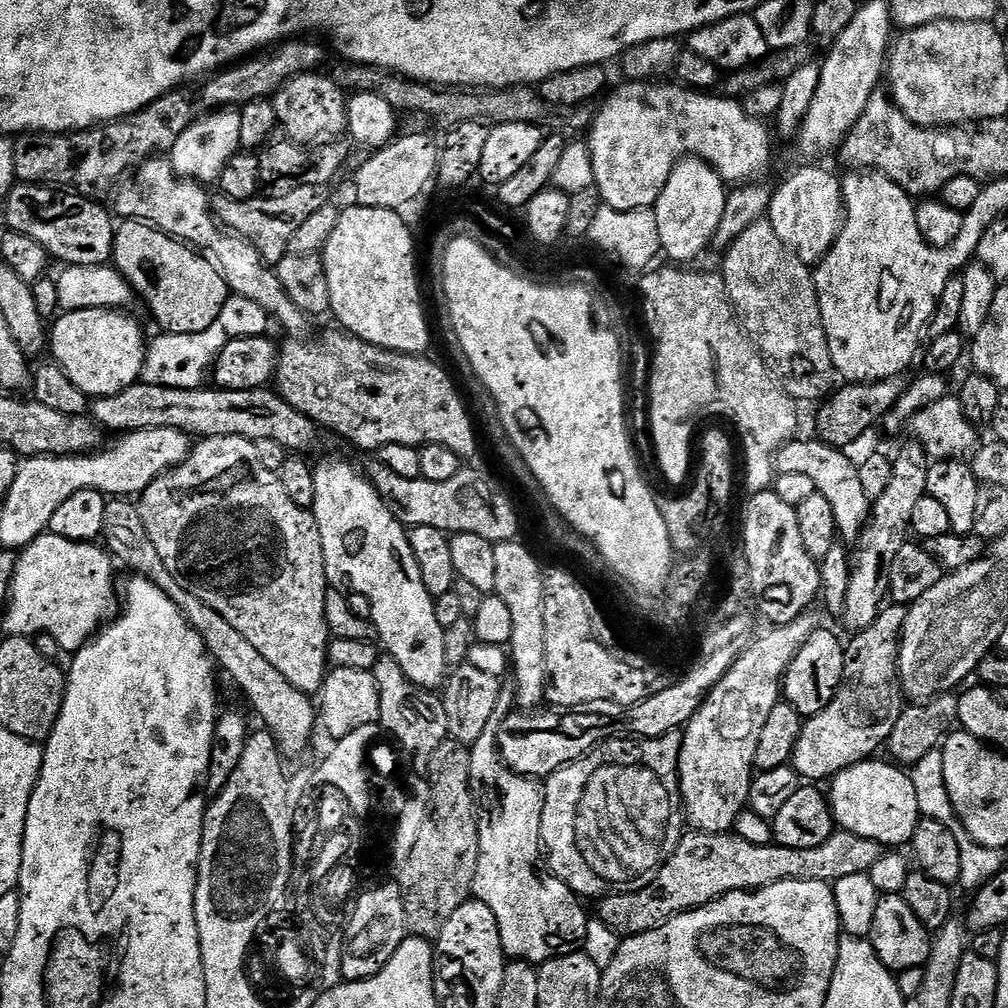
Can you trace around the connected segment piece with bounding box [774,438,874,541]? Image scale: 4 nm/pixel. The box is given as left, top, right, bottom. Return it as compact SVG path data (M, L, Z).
M813 438L813 440L800 439L789 440L776 454L774 458L775 471L779 474L806 474L808 478L814 478L816 491L823 494L826 500L830 502L830 506L834 506L837 533L845 541L855 541L860 532L867 527L874 503L866 494L865 487L862 486L857 461L855 459L852 461L847 456L849 453L845 449L835 448L832 444L825 444L819 438Z

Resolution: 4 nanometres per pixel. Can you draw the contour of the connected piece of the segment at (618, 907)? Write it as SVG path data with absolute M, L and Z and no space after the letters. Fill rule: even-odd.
M692 830L681 837L672 857L651 877L652 884L640 888L637 892L624 890L621 896L605 895L599 901L599 919L612 925L619 933L637 936L643 932L654 930L658 924L677 916L679 912L688 912L692 908L701 908L714 902L720 896L731 892L746 892L757 888L765 888L779 880L826 880L835 882L842 878L850 878L850 874L869 873L882 856L882 846L870 838L862 838L862 834L854 834L837 830L822 846L810 850L794 850L783 848L781 844L755 844L746 842L741 836L725 833L708 833Z

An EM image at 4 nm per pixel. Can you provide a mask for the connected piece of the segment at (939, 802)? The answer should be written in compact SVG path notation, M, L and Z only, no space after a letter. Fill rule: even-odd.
M939 747L930 750L928 754L916 764L911 765L910 775L914 782L914 794L918 797L918 810L921 817L929 820L938 820L947 825L950 831L956 835L962 850L962 874L959 887L979 890L990 878L994 878L999 872L1005 871L1005 853L999 848L987 848L982 846L966 830L966 826L956 814L956 807L950 802L950 794L946 788L946 774L944 773L944 753Z

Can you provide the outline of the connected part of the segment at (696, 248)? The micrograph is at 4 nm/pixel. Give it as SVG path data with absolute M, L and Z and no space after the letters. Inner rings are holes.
M688 156L673 170L666 190L654 205L660 227L660 242L663 251L668 252L669 261L688 262L700 256L716 238L716 231L724 221L728 210L726 181L707 160L700 156Z

